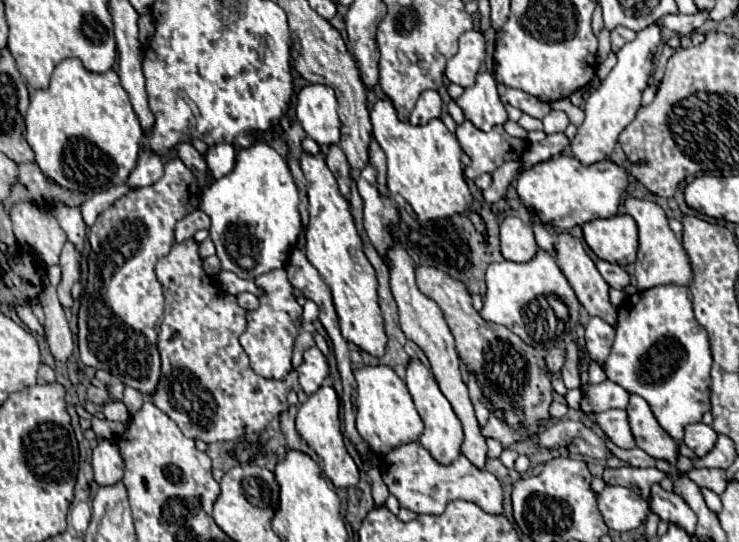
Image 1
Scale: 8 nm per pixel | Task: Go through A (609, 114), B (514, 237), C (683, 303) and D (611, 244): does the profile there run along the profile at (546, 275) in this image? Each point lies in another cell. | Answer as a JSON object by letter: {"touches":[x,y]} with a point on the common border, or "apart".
{"A":"apart","B":{"touches":[522,262]},"C":"apart","D":"apart"}

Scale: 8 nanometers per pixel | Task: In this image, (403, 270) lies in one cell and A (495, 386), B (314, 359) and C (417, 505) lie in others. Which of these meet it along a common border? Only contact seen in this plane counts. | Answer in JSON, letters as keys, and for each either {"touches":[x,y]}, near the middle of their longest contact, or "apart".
{"A":{"touches":[441,313]},"B":"apart","C":{"touches":[471,462]}}

